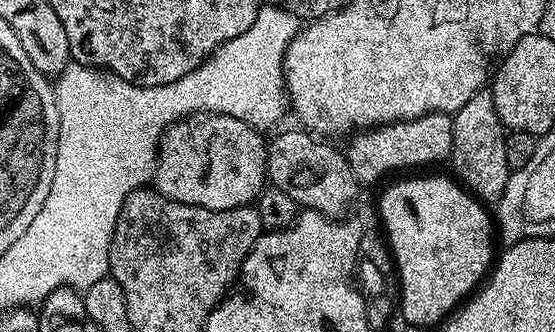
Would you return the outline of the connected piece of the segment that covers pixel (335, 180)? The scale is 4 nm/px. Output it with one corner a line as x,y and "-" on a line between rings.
295,128
296,130
284,130
276,139
268,142
268,182
273,187
281,189
295,200
300,208
317,210
327,218
343,219
344,214
356,202
356,189
358,183
354,172
350,168
347,157
327,146
327,141
313,136
307,129

